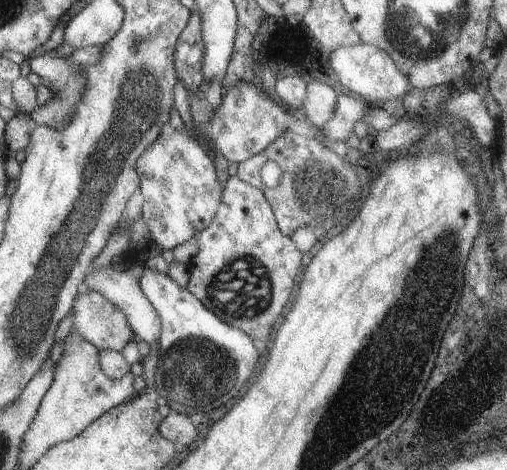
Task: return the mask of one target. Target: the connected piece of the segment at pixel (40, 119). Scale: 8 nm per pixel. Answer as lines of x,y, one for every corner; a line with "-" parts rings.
54,50
39,53
37,57
30,59
30,66
33,72
41,75
53,87
53,93
51,99
43,107
37,106
37,109
29,114
29,117
35,121
36,125
43,125
43,127
51,127
51,129
61,131
73,119
73,115
77,113
77,103
81,101
81,95
87,89
85,69
79,63
69,61
67,57
57,55

